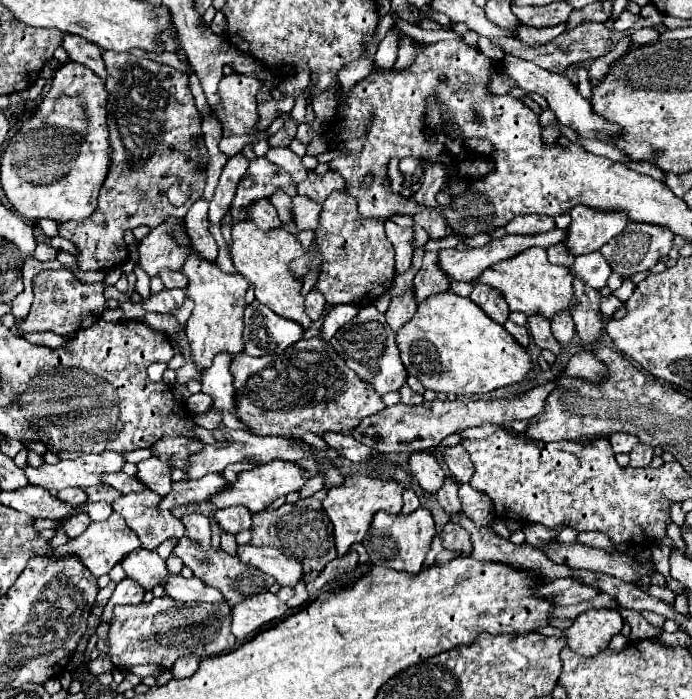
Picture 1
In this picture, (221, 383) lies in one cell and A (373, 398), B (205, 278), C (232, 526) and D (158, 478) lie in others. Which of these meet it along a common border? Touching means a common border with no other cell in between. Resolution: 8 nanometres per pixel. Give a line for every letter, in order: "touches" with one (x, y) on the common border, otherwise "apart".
A: touches (234, 386)
B: touches (215, 359)
C: apart
D: apart

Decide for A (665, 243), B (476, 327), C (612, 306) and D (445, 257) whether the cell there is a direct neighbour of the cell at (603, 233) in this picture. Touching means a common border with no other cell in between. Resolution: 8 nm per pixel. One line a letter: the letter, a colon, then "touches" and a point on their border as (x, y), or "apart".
A: touches (615, 236)
B: apart
C: apart
D: touches (566, 236)

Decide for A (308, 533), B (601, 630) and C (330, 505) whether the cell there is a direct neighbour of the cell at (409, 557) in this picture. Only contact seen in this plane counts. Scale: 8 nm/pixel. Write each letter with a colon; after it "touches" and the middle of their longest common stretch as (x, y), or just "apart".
A: apart
B: apart
C: touches (372, 520)

